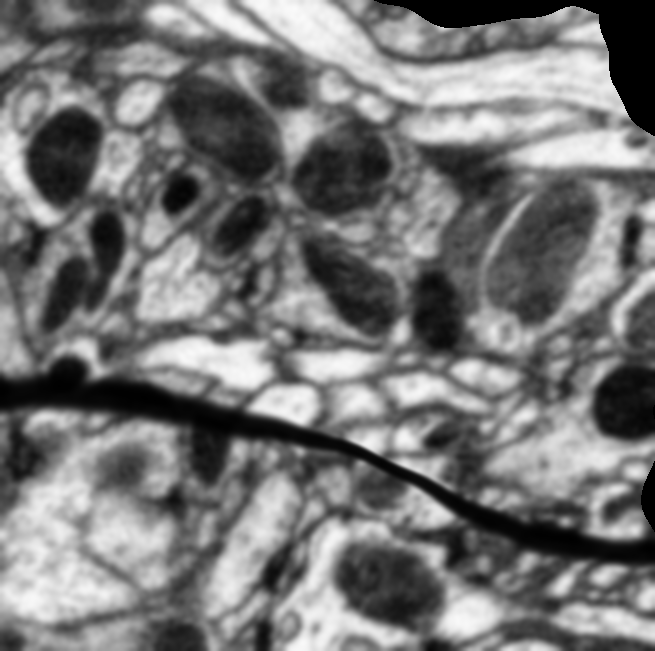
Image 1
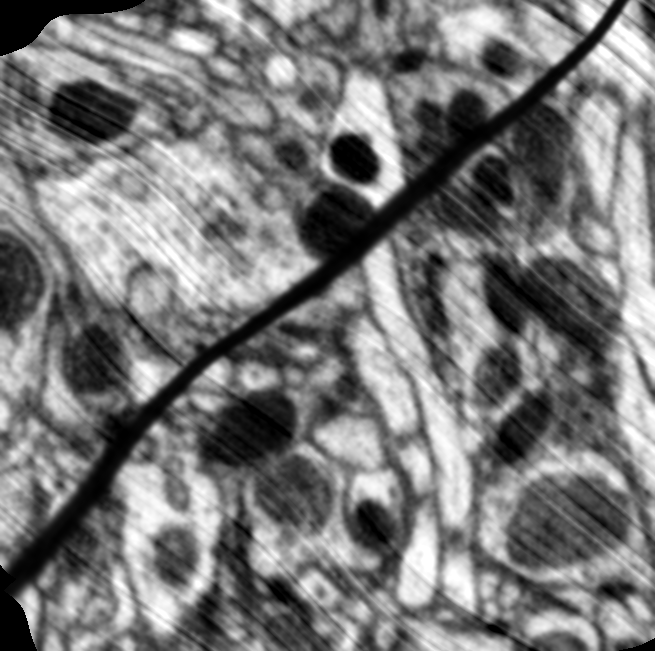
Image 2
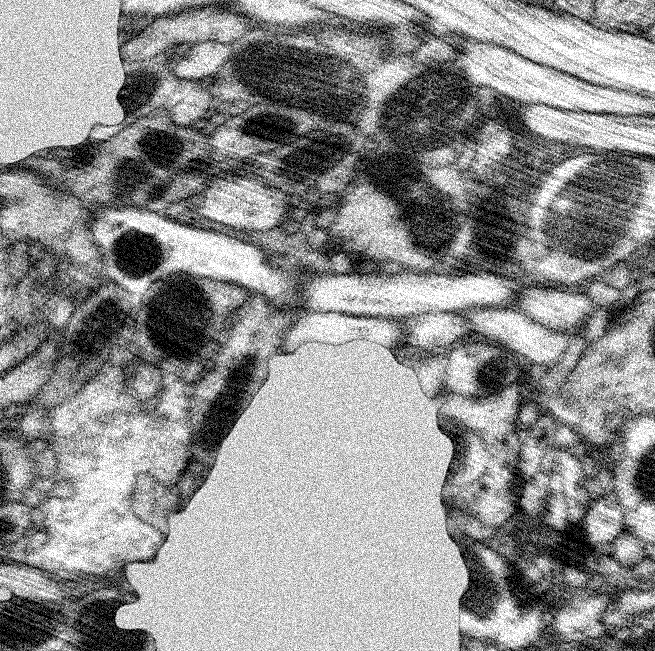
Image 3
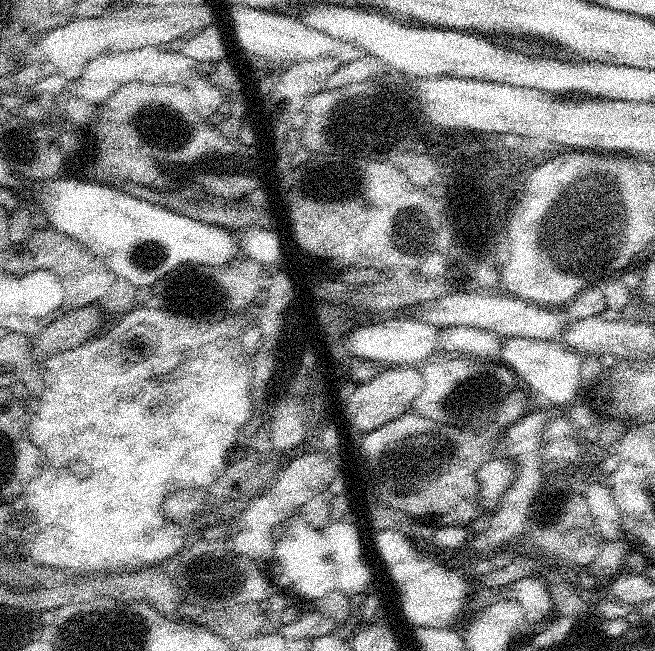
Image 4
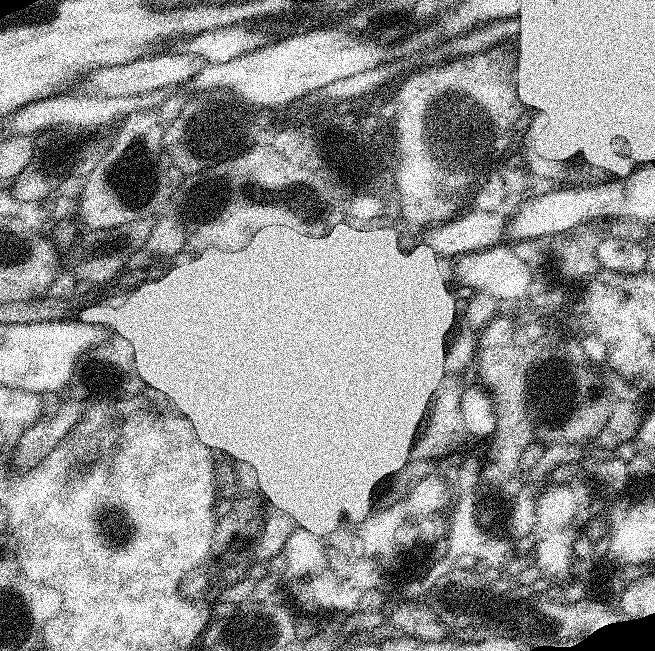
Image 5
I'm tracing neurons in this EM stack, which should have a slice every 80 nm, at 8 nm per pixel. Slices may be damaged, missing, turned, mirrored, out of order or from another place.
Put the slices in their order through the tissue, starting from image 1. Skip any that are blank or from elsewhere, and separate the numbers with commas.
1, 3, 2, 4, 5

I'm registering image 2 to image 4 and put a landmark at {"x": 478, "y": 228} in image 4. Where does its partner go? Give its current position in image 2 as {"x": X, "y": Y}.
{"x": 523, "y": 429}

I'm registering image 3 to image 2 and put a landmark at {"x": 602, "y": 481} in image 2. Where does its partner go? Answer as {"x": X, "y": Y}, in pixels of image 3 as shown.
{"x": 578, "y": 173}

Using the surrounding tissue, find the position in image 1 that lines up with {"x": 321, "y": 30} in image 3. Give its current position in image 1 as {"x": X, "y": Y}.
{"x": 241, "y": 71}

